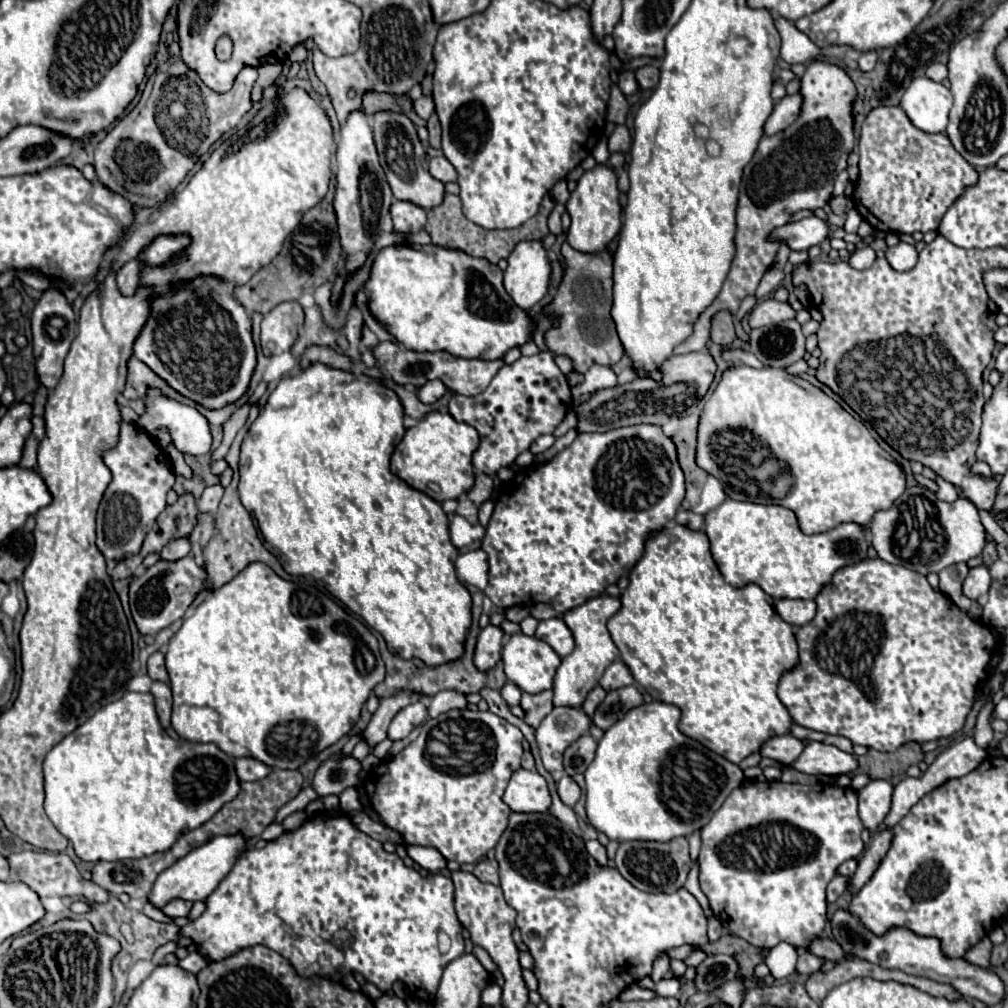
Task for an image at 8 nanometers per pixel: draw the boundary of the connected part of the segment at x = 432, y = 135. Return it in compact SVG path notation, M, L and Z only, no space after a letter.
M436 114L430 116L428 120L429 143L435 149L441 148L441 125Z

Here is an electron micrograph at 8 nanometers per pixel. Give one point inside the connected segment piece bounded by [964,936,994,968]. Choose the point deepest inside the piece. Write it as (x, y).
(979, 954)

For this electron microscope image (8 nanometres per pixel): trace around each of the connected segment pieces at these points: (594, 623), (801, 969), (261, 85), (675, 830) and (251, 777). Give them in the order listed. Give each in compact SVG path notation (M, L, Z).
M598 596L594 600L588 600L586 604L570 610L564 614L566 626L572 630L576 648L570 656L562 658L562 664L554 676L554 706L572 706L580 708L586 700L586 694L596 688L600 676L604 670L618 658L618 648L614 648L614 642L610 640L610 632L606 632L606 620L618 612L618 598L610 596Z
M800 950L796 972L808 976L808 974L818 972L818 970L822 968L822 964L824 964L824 958L818 958L816 954L812 954L812 952L808 952L808 950Z
M276 62L276 64L262 64L258 68L258 80L254 84L254 92L252 92L252 100L258 102L260 96L262 96L262 90L270 84L274 84L278 80L278 76L282 74L282 64Z
M650 702L632 708L618 724L606 730L598 742L596 758L584 772L586 778L586 814L596 832L608 836L608 840L652 840L670 842L678 836L690 836L704 828L714 812L722 806L726 796L744 782L742 770L728 762L724 756L704 750L704 746L678 730L680 710L672 704Z
M238 758L236 762L234 762L234 766L236 766L236 772L238 772L238 778L242 780L242 782L254 782L254 780L262 780L262 778L266 778L270 772L272 772L272 768L270 766L266 766L264 762L260 762L260 760L256 760L256 758Z

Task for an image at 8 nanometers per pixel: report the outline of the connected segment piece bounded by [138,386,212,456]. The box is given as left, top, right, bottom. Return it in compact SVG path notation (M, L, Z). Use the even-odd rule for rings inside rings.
M148 386L146 390L146 396L144 396L144 414L138 418L140 426L144 428L158 428L158 426L164 426L168 428L172 440L174 440L174 446L182 452L182 454L192 454L192 456L202 456L202 454L208 454L210 452L210 444L212 444L212 434L210 434L210 424L206 420L204 414L200 414L194 406L188 406L180 400L174 400L174 398L168 398L164 396L158 388L152 388Z

